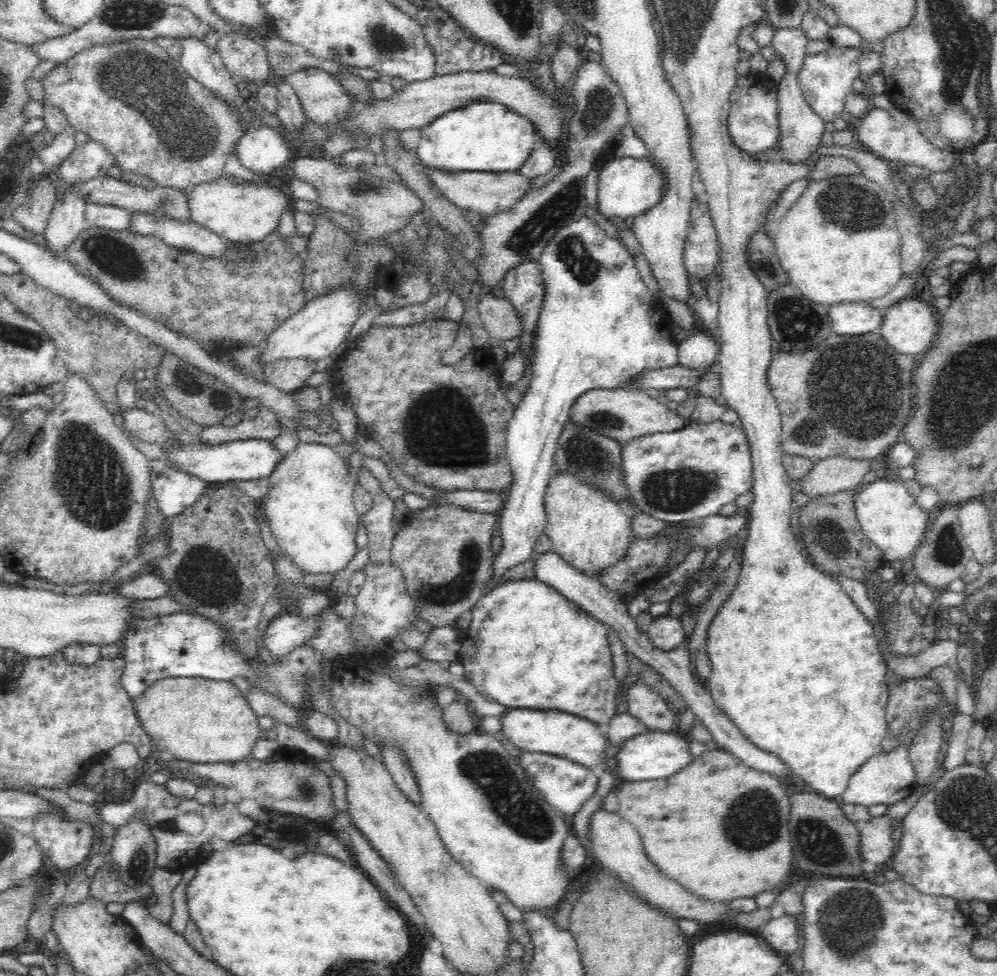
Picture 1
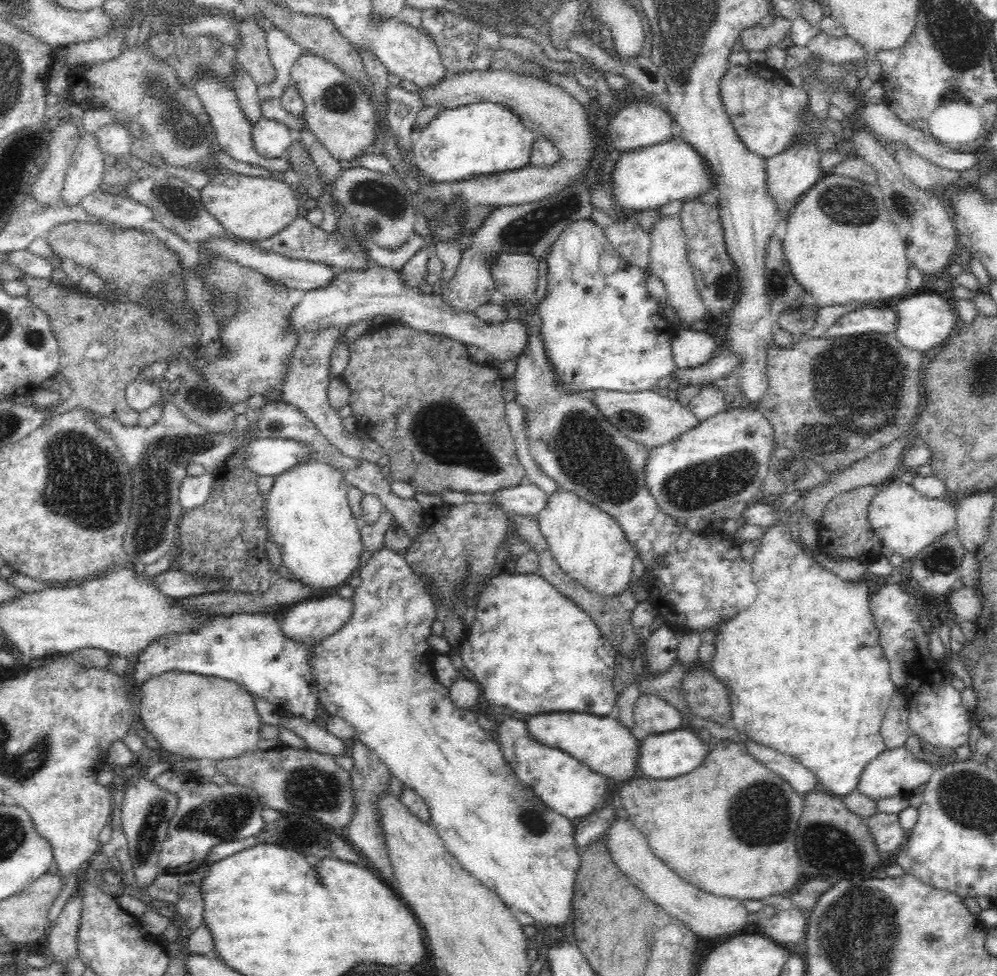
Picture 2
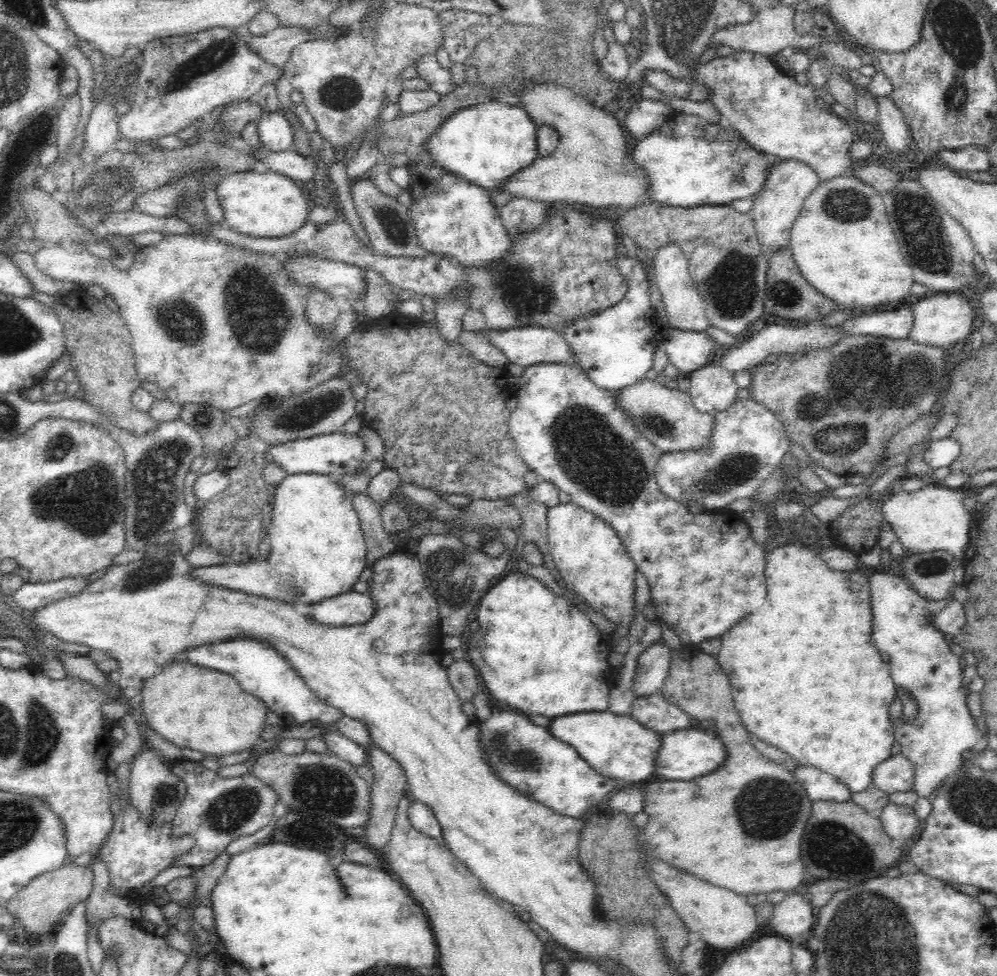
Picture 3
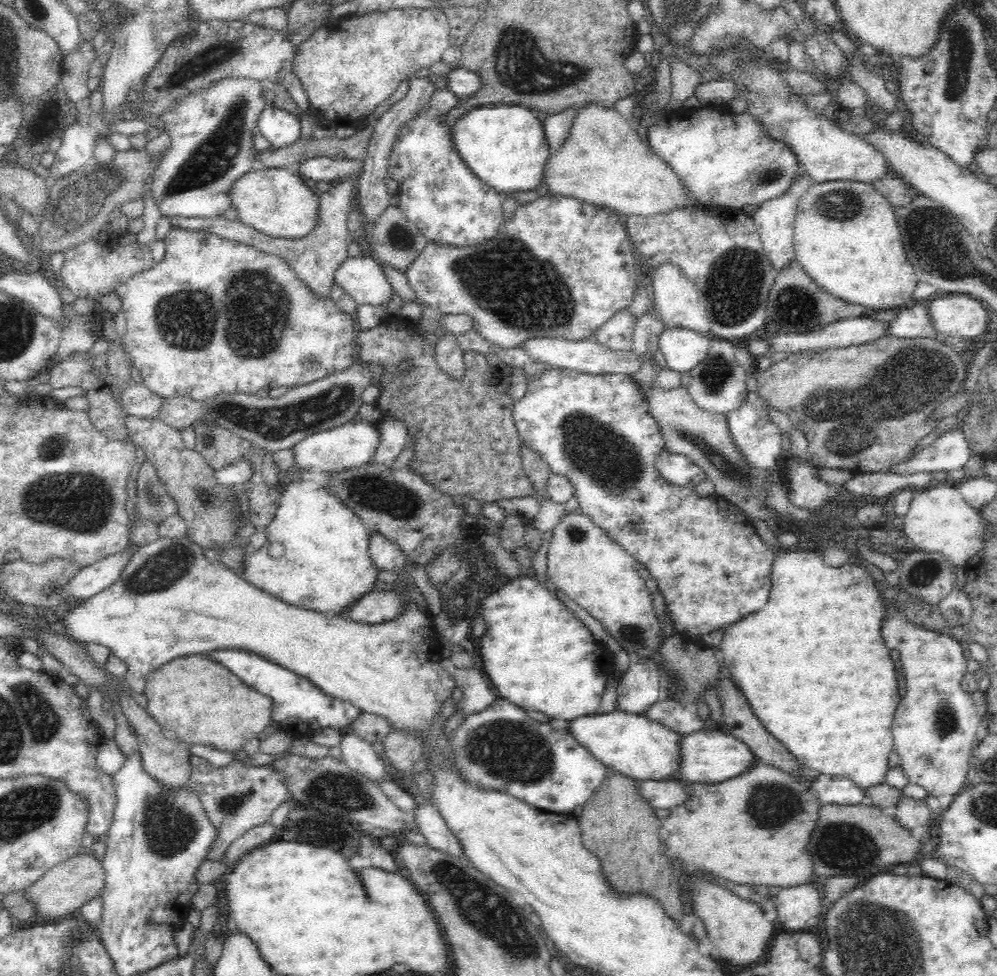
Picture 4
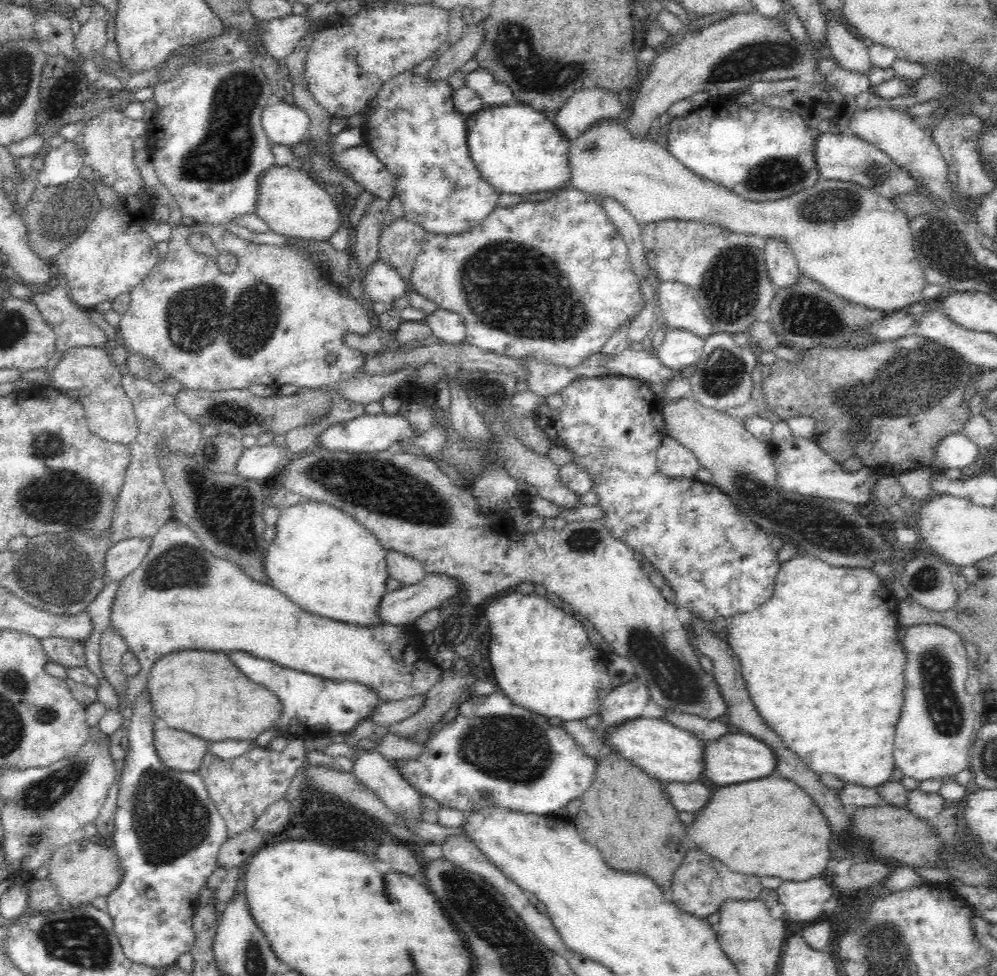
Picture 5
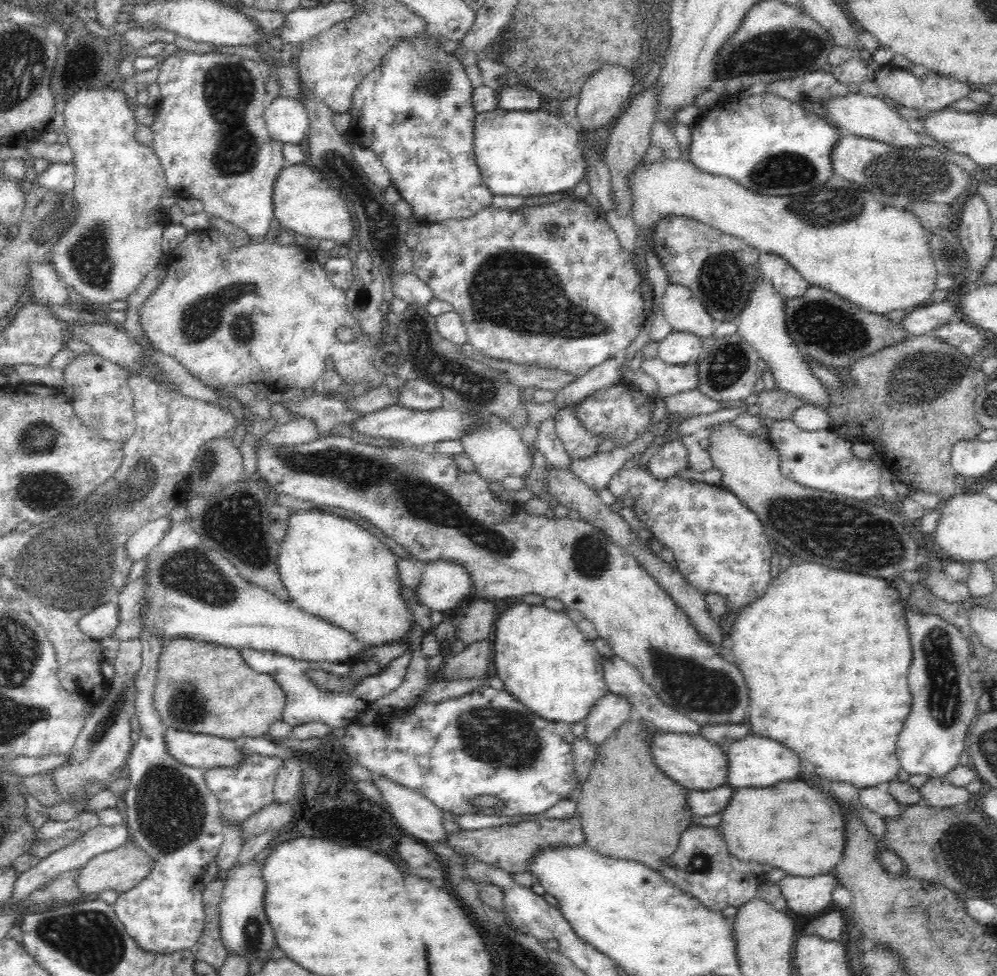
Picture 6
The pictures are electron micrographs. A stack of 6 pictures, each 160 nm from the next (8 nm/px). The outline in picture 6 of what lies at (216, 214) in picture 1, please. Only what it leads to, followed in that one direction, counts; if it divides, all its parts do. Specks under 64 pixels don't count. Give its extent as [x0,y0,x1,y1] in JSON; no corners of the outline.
[272,163,354,244]

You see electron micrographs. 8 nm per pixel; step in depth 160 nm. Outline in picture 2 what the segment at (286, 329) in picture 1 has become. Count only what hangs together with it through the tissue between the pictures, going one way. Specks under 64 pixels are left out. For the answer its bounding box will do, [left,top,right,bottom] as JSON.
[288,264,528,360]

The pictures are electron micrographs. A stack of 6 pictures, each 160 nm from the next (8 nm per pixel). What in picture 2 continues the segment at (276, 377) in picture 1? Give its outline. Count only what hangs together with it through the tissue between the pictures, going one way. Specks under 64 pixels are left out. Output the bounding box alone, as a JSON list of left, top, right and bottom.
[282,327,364,460]

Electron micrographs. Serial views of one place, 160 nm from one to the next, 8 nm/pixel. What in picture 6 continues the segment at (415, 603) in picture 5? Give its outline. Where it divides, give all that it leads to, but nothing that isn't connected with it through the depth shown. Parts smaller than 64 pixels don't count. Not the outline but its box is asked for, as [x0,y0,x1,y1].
[415,561,473,611]

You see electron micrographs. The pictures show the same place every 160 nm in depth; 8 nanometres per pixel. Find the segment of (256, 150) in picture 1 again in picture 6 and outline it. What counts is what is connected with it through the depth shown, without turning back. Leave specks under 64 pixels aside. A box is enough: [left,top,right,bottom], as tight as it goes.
[264,93,309,144]

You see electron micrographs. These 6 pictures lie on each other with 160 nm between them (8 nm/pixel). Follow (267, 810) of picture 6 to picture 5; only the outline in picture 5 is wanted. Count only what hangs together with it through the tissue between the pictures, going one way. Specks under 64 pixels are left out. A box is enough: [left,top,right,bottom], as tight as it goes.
[216,829,265,870]

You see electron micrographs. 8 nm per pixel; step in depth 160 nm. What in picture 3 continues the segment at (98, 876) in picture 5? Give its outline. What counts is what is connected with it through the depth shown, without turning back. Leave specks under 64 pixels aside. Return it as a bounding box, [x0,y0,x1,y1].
[4,862,93,938]

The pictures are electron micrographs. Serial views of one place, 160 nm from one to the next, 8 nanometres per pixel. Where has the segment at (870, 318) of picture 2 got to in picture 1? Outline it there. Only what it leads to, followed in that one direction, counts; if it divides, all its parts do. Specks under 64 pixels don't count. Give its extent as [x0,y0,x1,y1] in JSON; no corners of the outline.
[829,301,882,336]

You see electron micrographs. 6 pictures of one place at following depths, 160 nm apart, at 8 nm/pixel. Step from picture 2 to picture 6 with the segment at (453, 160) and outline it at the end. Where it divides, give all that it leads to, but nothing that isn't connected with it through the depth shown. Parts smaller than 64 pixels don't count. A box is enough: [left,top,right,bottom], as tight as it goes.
[473,84,584,196]

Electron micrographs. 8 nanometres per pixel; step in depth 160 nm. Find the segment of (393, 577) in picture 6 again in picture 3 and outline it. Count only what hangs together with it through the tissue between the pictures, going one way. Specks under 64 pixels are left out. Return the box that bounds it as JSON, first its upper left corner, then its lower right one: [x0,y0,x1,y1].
[190,473,370,604]

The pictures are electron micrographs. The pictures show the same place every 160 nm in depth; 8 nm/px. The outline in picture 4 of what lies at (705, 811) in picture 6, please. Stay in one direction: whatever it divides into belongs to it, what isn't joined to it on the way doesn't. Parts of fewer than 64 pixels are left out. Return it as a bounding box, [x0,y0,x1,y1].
[636,780,688,809]

